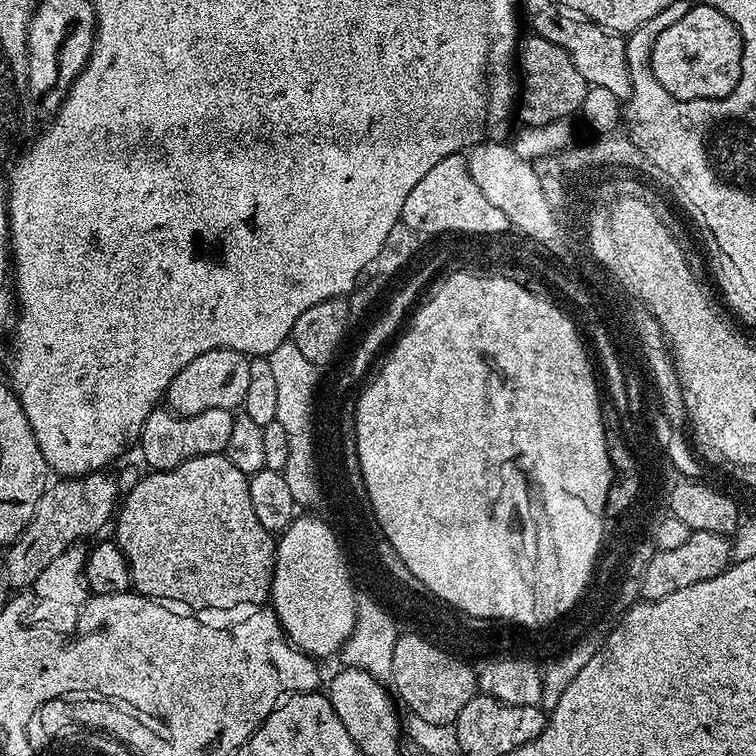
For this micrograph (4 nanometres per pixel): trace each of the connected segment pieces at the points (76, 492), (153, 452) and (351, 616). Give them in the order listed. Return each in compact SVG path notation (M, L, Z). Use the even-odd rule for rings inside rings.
M107 471L91 472L75 478L56 478L48 485L48 489L38 498L38 507L34 510L34 518L22 530L20 537L7 545L4 556L4 576L7 587L31 589L35 585L38 574L58 558L67 548L77 542L84 542L87 536L95 537L104 523L113 519L122 496L122 488L116 485Z
M158 406L146 418L140 431L138 449L144 455L147 466L154 472L165 472L182 466L195 456L218 456L227 449L230 442L230 430L234 430L236 416L227 408L222 410L202 410L202 414L177 417L167 407Z
M316 514L300 515L279 533L276 540L276 565L272 575L270 607L284 627L284 634L291 640L292 647L313 658L335 657L355 630L358 592L352 585L354 572L352 568L348 569L348 560L344 557L346 548L344 544L340 545L340 540L336 537L337 529L332 524L330 526L326 521L319 520Z

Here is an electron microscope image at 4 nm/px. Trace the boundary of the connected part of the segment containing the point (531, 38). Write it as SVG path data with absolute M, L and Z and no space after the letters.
M535 34L525 35L518 48L518 68L524 71L518 116L524 119L527 127L541 128L555 120L568 120L579 113L590 81L578 74L578 66L574 66L574 58L570 58L565 48Z

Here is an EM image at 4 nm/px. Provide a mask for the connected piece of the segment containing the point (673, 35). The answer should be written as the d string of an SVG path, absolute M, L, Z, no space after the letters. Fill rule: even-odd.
M694 4L691 10L656 36L651 69L658 82L680 101L722 98L738 84L742 62L741 32L720 10Z

